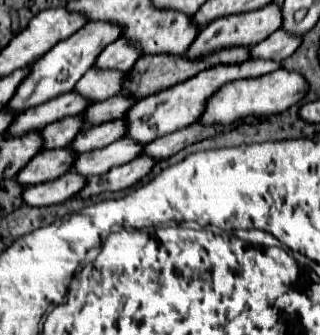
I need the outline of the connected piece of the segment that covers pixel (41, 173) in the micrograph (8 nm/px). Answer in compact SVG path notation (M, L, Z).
M66 148L42 150L16 174L16 180L22 186L50 182L52 178L60 178L62 174L66 174L70 170L74 158L76 158L76 154Z

